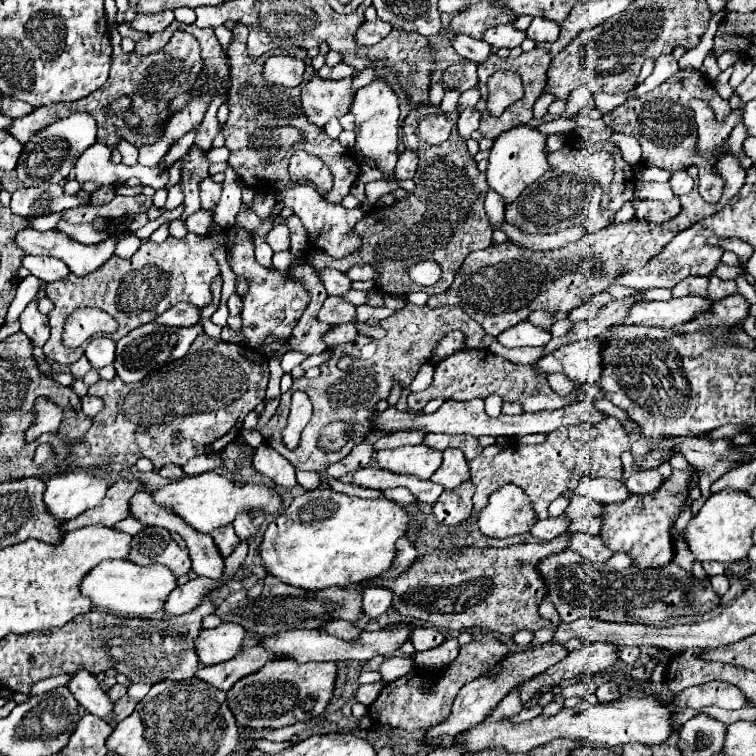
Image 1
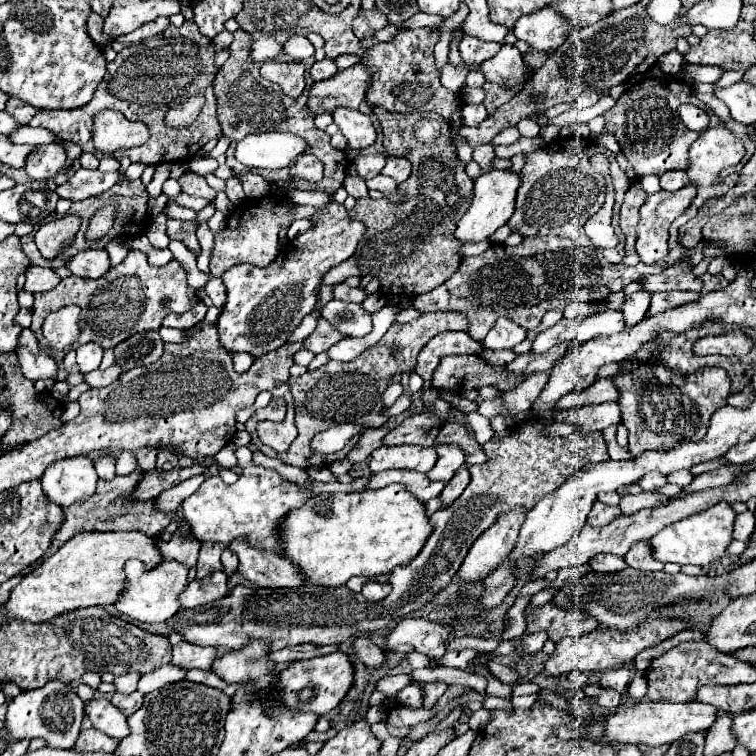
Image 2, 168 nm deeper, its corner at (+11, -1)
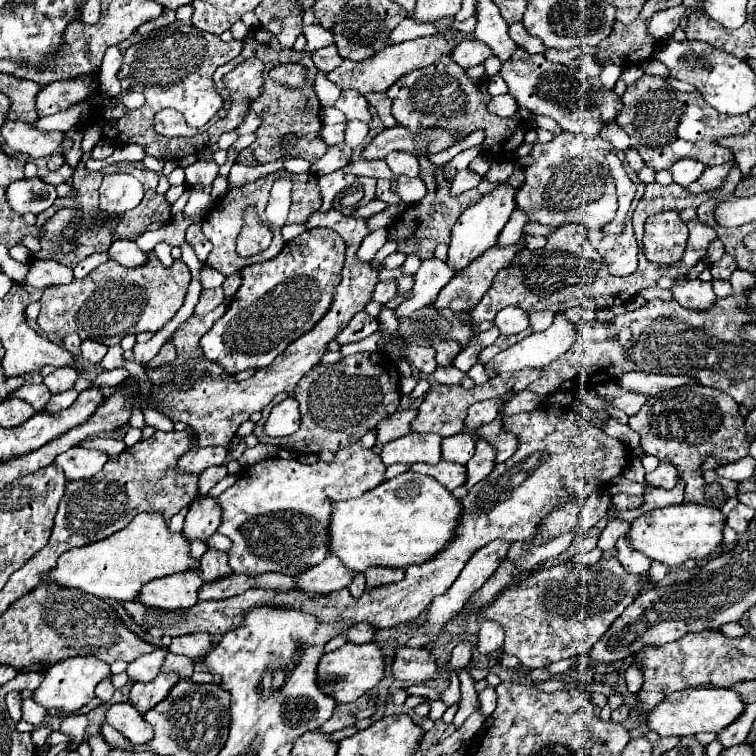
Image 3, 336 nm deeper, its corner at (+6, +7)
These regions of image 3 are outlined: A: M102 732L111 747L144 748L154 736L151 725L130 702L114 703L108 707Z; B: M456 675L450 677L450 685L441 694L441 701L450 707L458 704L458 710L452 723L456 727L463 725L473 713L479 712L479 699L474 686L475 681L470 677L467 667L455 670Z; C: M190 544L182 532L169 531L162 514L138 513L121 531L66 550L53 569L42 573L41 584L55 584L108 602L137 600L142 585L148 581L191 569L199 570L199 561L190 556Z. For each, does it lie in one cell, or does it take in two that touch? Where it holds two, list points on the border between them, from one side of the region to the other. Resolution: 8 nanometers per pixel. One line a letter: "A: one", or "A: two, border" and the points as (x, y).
A: two, border (105, 721), (118, 730), (133, 746)
B: two, border (456, 675), (460, 689), (458, 703)
C: one

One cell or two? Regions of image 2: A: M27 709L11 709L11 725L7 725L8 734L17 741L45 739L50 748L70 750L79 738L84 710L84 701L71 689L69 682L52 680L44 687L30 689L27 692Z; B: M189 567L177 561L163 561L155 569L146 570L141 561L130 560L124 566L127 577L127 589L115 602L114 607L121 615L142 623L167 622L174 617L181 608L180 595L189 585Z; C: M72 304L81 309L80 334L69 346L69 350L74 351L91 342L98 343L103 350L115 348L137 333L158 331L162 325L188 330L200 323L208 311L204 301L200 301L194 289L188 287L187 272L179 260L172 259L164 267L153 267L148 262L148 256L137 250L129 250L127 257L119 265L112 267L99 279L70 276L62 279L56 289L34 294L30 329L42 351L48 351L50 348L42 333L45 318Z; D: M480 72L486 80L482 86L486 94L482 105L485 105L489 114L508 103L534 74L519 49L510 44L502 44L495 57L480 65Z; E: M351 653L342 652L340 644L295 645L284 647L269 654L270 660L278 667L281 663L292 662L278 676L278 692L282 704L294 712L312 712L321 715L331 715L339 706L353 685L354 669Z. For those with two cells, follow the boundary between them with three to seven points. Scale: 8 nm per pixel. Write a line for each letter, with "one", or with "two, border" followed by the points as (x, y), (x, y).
A: one
B: one
C: two, border (199, 301), (182, 313), (171, 312), (164, 318), (162, 324)
D: two, border (486, 82), (494, 82), (509, 88), (516, 85), (519, 88)
E: two, border (340, 650), (316, 656), (292, 662)

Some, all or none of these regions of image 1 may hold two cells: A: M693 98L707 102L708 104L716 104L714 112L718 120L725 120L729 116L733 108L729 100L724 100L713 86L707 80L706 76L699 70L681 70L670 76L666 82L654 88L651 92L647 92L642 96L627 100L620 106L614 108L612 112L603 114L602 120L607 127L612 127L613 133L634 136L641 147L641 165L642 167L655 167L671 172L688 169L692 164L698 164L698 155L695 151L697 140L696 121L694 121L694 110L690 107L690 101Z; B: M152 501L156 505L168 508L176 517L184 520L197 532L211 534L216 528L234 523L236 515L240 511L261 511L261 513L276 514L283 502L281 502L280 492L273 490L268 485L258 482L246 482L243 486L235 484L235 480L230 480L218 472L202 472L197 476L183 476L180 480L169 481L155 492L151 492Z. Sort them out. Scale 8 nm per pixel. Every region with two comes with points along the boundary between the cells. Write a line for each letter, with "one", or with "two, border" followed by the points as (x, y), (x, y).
A: one
B: one

